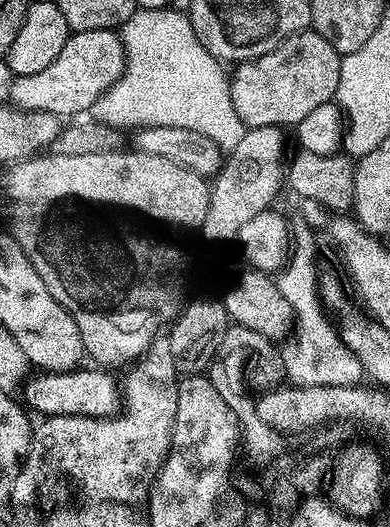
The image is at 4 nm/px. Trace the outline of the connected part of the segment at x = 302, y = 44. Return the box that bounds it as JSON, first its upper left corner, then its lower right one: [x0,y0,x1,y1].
[230,30,340,128]

